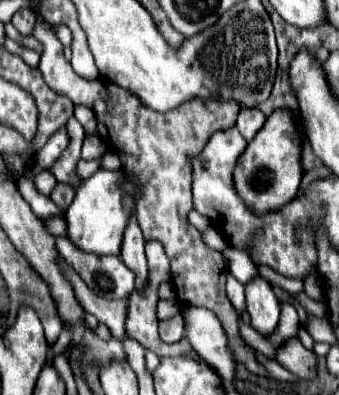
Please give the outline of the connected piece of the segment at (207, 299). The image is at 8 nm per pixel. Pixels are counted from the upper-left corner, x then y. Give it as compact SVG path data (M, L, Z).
M41 18L35 26L35 38L43 44L43 56L39 70L43 80L53 92L59 92L75 106L87 106L95 112L97 128L95 136L107 142L113 148L123 168L139 178L143 194L137 204L137 220L143 230L145 240L159 240L165 246L165 252L171 260L171 284L177 294L177 300L187 306L201 306L217 314L227 338L233 360L243 364L251 374L271 378L271 374L257 360L255 352L245 344L239 334L237 312L225 296L225 280L227 270L221 252L209 250L201 242L201 232L187 222L187 212L193 208L191 204L191 158L195 158L213 132L227 130L235 126L239 104L237 102L215 102L215 100L189 100L171 112L155 112L147 106L141 106L133 94L115 84L107 84L107 80L83 80L71 64L63 56L63 46L55 38L51 26Z

